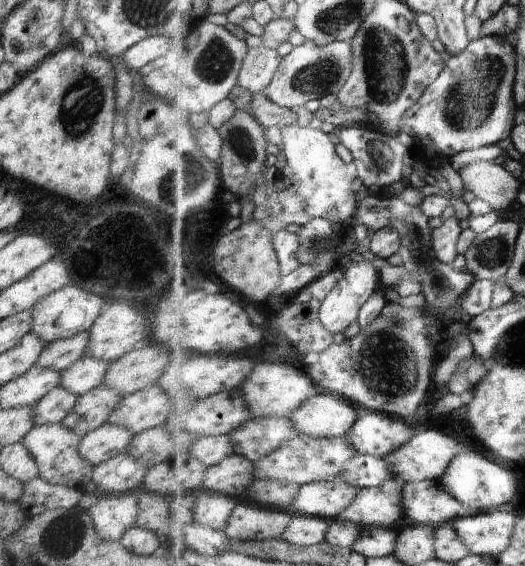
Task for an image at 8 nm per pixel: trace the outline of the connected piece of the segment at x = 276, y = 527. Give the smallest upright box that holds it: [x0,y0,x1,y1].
[227,504,293,542]

